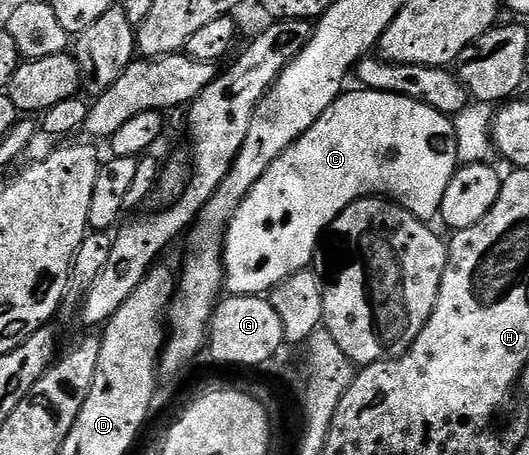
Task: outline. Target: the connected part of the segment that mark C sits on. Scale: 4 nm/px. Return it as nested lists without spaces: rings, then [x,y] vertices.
[[[357,87],[354,93],[349,92],[342,92],[341,96],[337,98],[337,101],[331,103],[331,107],[327,107],[327,111],[323,111],[321,118],[299,140],[291,143],[291,147],[287,147],[287,151],[283,151],[283,155],[279,155],[279,159],[275,159],[275,163],[271,163],[271,167],[267,167],[263,179],[259,179],[259,183],[255,183],[255,187],[251,187],[251,191],[242,199],[241,205],[235,211],[235,215],[228,221],[225,231],[223,260],[225,262],[224,288],[230,294],[238,297],[265,295],[274,289],[280,281],[285,281],[291,275],[300,273],[303,269],[310,268],[314,264],[312,262],[313,252],[315,254],[318,252],[319,242],[322,240],[323,234],[328,230],[329,224],[352,201],[357,201],[360,197],[384,195],[386,198],[396,201],[397,204],[401,205],[407,211],[414,213],[420,221],[426,223],[432,222],[434,220],[432,217],[436,218],[440,214],[443,195],[447,195],[447,183],[451,183],[451,179],[457,174],[459,168],[457,144],[455,143],[455,127],[453,126],[452,120],[446,114],[427,107],[422,101],[416,101],[403,95],[380,93],[374,89],[364,87]]]

